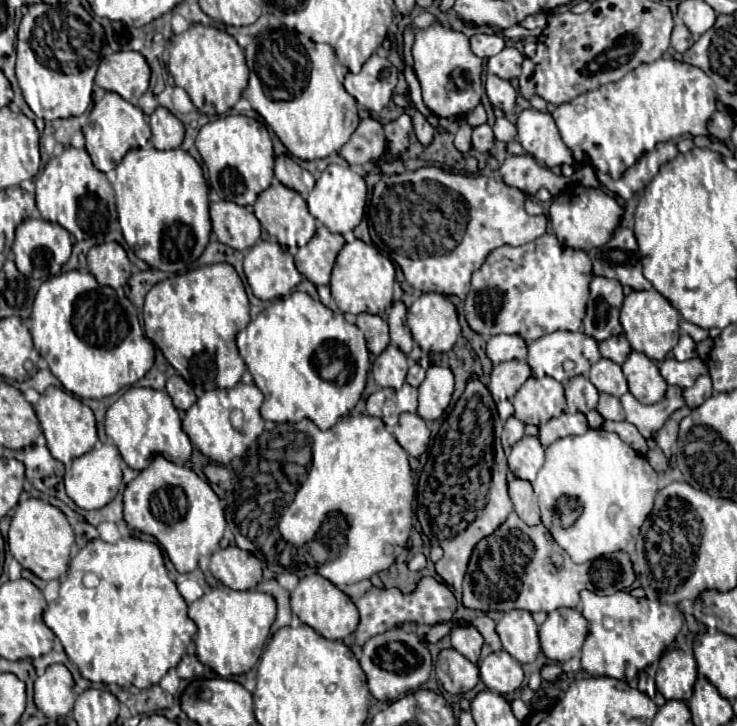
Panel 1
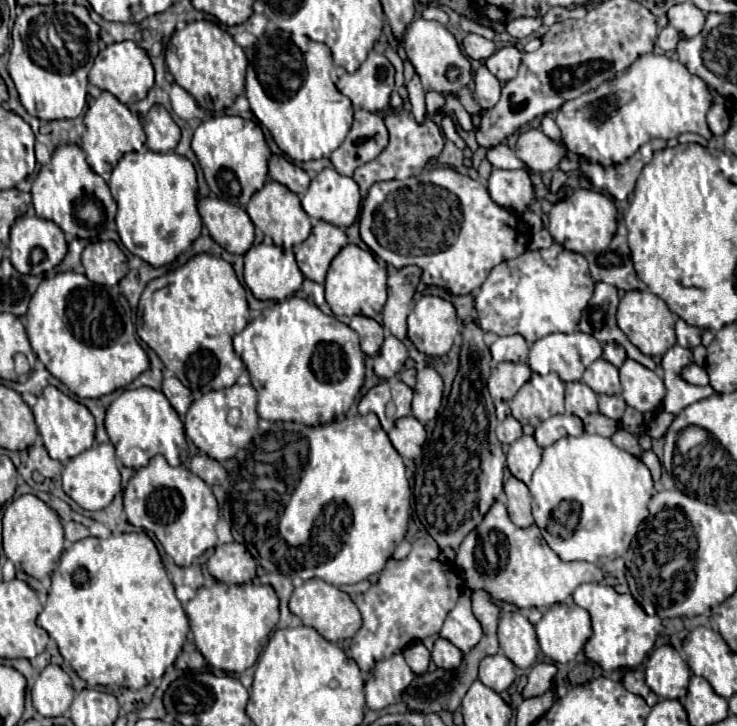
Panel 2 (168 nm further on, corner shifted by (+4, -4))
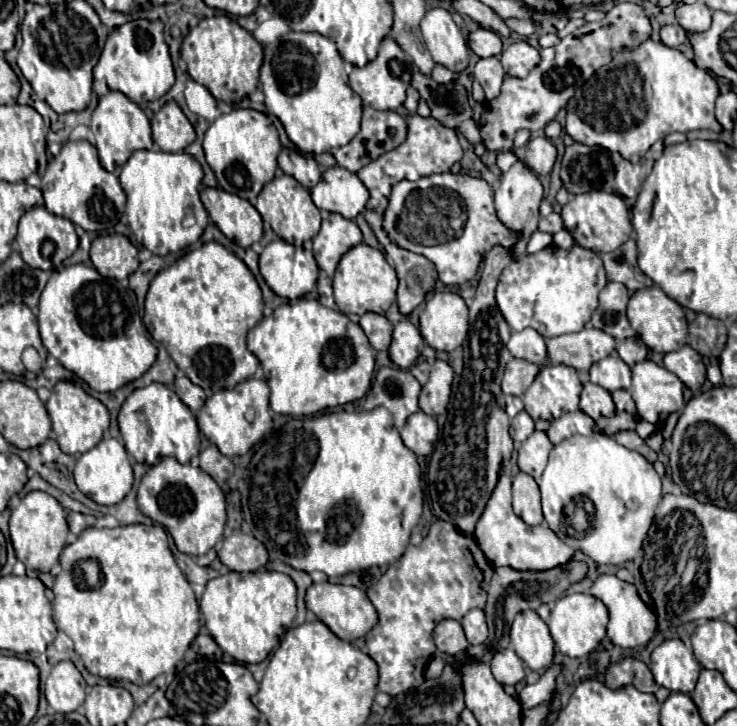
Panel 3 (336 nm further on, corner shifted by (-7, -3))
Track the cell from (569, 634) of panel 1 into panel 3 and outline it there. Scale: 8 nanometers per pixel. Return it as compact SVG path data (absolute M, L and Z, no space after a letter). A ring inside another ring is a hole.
M568 594L560 598L548 620L548 628L558 650L570 658L580 658L592 652L606 636L606 624L608 624L608 610L604 602L600 602L592 594Z

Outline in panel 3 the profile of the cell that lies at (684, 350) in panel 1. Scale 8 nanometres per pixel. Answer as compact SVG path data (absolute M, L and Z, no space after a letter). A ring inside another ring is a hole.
M682 346L676 352L668 352L664 356L664 368L674 372L692 392L698 392L706 382L703 358L690 346Z

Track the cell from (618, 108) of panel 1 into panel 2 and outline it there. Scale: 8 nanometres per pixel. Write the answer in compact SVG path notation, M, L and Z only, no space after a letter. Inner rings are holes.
M651 53L637 59L623 75L625 79L603 83L599 89L567 101L559 109L555 121L567 151L609 167L625 163L643 143L655 137L667 141L681 133L697 133L711 139L711 131L705 123L705 115L713 105L711 93L703 79L689 73L685 65L665 55ZM623 93L629 93L631 99L623 101Z

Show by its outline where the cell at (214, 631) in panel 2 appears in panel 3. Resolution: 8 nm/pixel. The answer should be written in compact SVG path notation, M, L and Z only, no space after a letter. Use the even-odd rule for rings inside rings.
M260 568L256 572L228 572L218 576L206 584L206 590L200 598L200 610L206 620L206 628L210 630L216 644L222 648L224 654L232 656L244 664L258 664L268 658L268 654L280 644L280 636L288 630L296 616L296 584L288 574L270 572Z

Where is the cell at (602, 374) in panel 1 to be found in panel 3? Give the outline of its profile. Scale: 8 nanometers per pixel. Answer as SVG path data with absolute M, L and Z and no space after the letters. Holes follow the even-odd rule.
M612 352L604 360L592 364L592 368L588 370L588 378L608 392L614 392L618 388L630 388L630 366L626 362L620 362L620 356Z

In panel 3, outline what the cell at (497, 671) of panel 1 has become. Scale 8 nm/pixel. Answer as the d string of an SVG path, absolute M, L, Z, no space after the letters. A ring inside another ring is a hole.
M512 648L496 652L492 662L492 674L500 684L518 684L524 678L524 662Z

